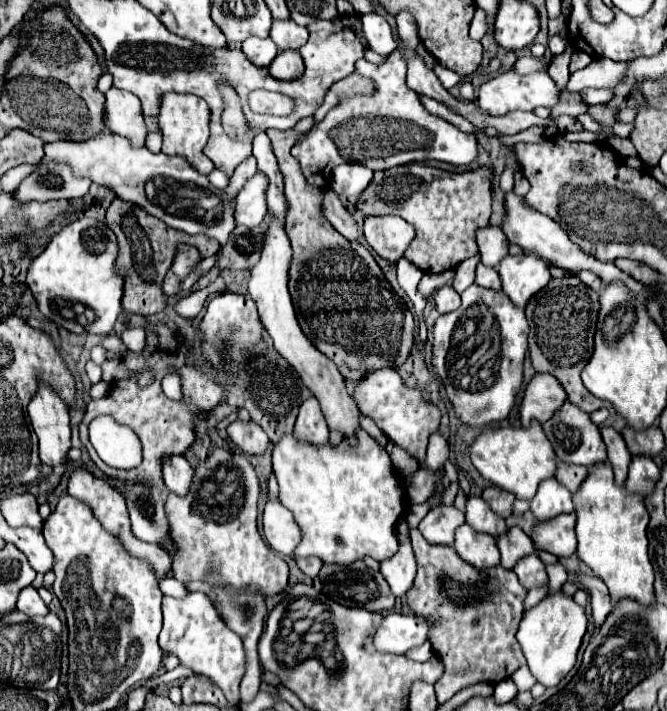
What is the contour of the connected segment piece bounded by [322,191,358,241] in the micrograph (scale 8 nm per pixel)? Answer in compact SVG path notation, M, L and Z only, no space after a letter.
M326 191L324 201L322 201L322 215L326 221L330 221L330 225L342 233L346 239L350 241L358 241L358 229L356 223L352 219L352 215L348 213L348 209L340 203L338 195L334 191Z

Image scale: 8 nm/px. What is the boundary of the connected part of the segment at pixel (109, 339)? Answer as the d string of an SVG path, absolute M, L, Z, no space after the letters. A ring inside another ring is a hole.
M108 335L102 342L104 348L109 351L114 352L115 354L119 354L120 356L124 357L128 353L128 348L122 340L116 335Z

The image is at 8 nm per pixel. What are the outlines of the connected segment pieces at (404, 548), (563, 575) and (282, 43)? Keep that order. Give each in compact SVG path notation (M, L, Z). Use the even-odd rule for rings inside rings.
M410 539L400 545L394 557L380 563L380 573L384 575L396 597L406 595L406 591L412 587L412 581L416 577L416 559L412 553Z
M560 563L548 565L546 571L548 571L548 577L550 577L550 593L556 593L564 585L564 581L568 579L568 573L566 573L564 565L560 565Z
M274 19L270 29L270 39L278 45L278 49L300 49L308 41L308 27L296 25L292 19L278 21Z

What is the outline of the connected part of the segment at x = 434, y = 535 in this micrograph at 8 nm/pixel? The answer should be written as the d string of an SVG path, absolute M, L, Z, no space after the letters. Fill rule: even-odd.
M436 505L428 511L428 515L420 521L420 533L432 545L452 545L454 531L464 523L464 513L456 507Z

